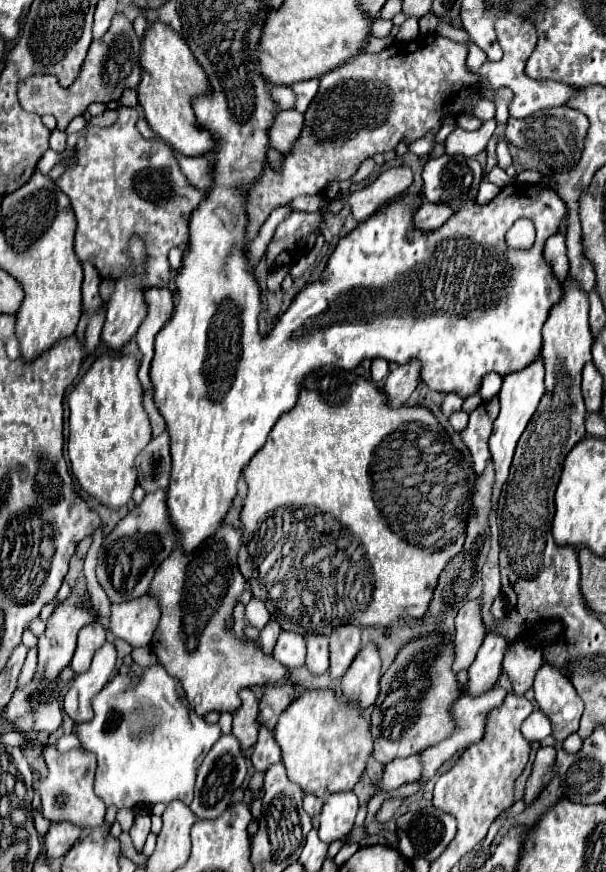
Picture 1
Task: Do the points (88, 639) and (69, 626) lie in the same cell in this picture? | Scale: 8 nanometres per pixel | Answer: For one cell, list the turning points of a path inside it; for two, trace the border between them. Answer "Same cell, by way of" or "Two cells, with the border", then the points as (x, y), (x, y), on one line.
Two cells, with the border (70, 666), (77, 647), (79, 632), (82, 630), (82, 627), (85, 627), (88, 623), (91, 623), (91, 620), (96, 618)

